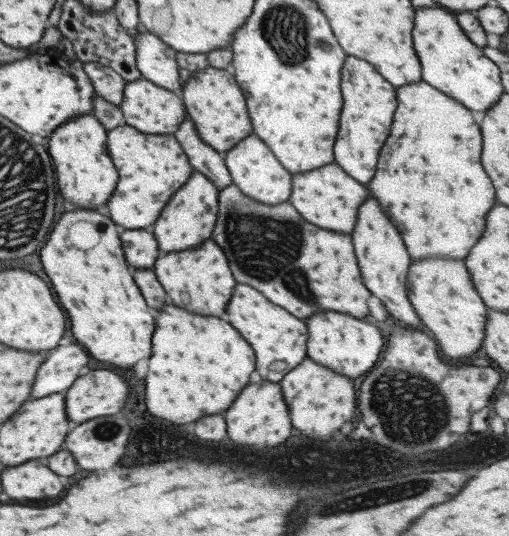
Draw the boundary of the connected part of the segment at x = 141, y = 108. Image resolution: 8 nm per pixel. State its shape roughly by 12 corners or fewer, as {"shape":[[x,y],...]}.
{"shape":[[142,77],[125,82],[119,108],[139,133],[174,135],[180,93]]}

